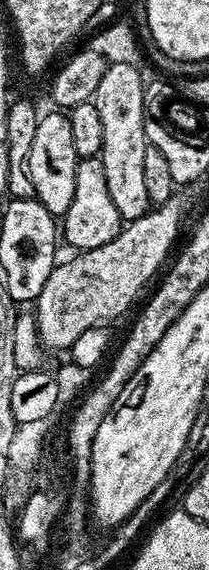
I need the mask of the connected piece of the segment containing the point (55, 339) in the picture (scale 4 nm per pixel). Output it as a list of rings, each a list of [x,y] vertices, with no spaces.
[[[173,196],[158,207],[152,208],[137,219],[130,220],[120,234],[116,235],[107,245],[97,249],[78,252],[71,262],[62,261],[56,264],[40,295],[35,300],[33,309],[34,323],[37,325],[38,342],[44,350],[67,351],[87,329],[102,326],[111,319],[123,314],[134,301],[145,283],[168,260],[168,253],[179,233],[183,207],[178,196]]]

